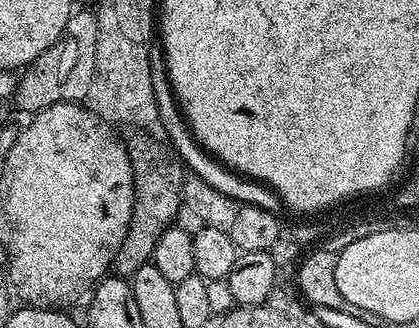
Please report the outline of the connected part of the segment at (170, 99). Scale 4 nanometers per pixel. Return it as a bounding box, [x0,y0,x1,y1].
[151,51,284,217]

